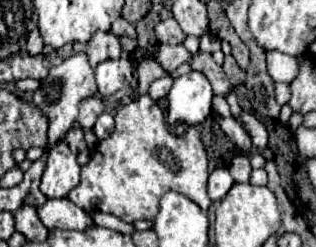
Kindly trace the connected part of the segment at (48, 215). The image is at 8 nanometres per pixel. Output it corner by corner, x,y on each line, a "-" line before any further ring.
67,198
61,200
47,200
43,206
37,208
37,214
41,222
51,228
67,228
67,230
85,230
85,226
91,226
91,216
77,208

